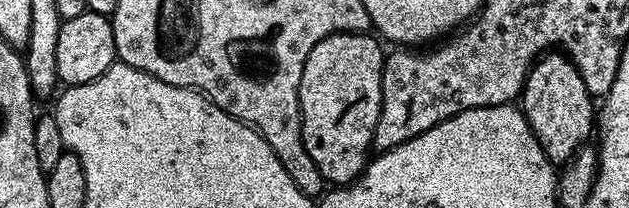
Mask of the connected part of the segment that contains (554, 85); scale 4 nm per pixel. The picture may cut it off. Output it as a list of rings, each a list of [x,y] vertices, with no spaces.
[[[563,53],[545,54],[532,64],[532,70],[529,71],[524,82],[522,110],[528,119],[528,124],[538,141],[538,145],[542,145],[546,157],[554,165],[567,163],[581,147],[589,142],[588,134],[591,131],[593,134],[594,131],[594,96],[586,89],[584,78],[580,76],[571,59]]]

